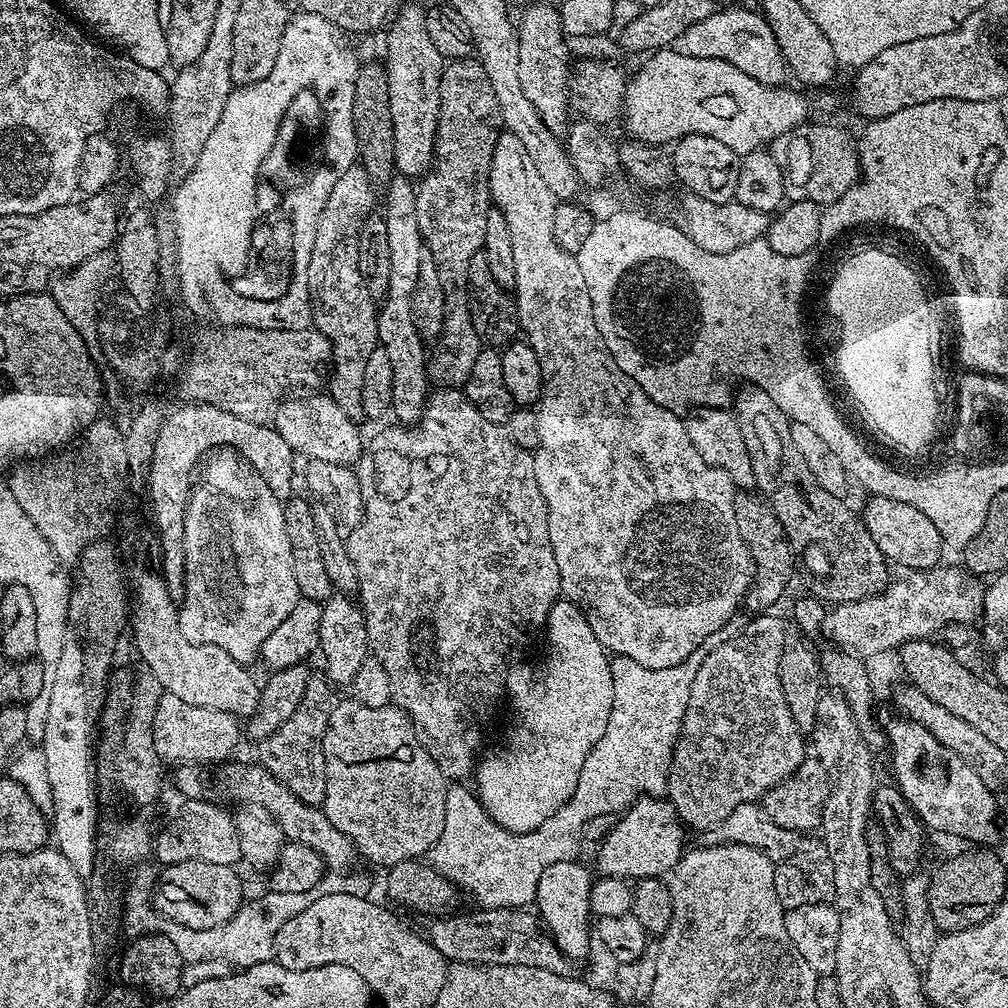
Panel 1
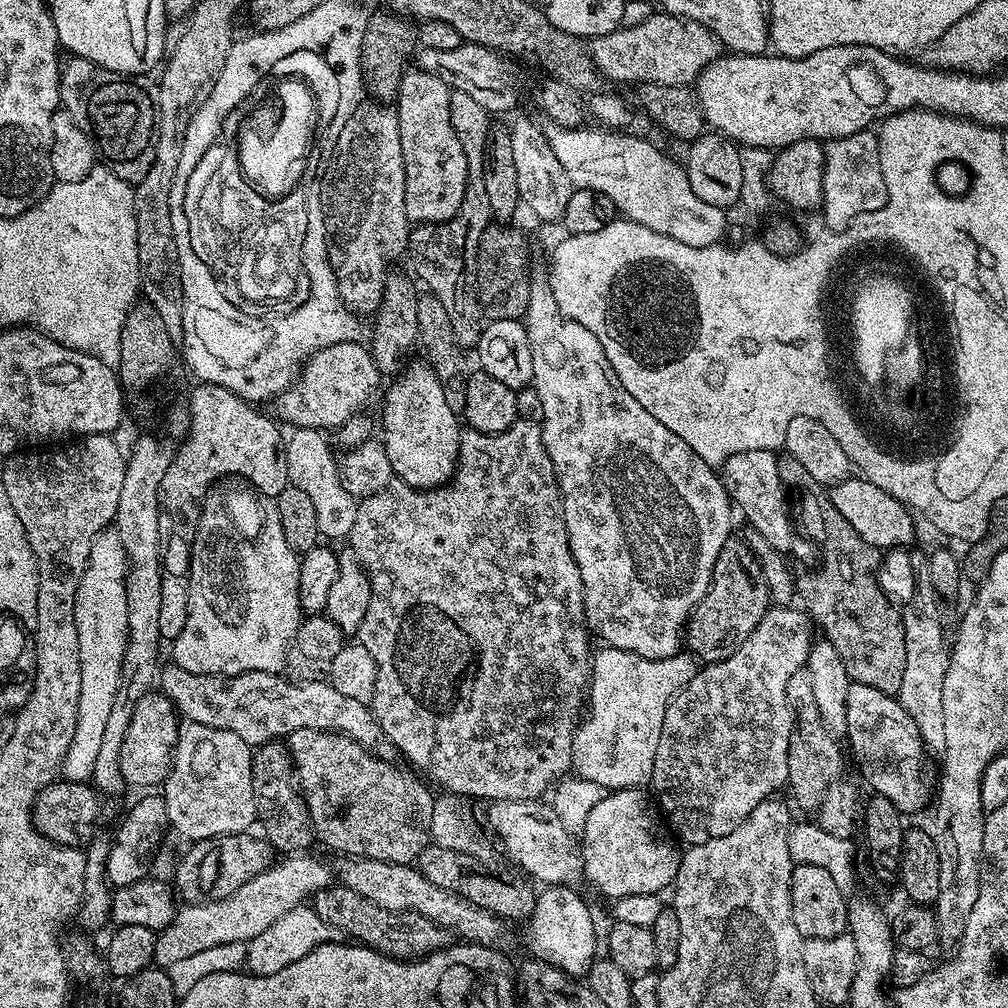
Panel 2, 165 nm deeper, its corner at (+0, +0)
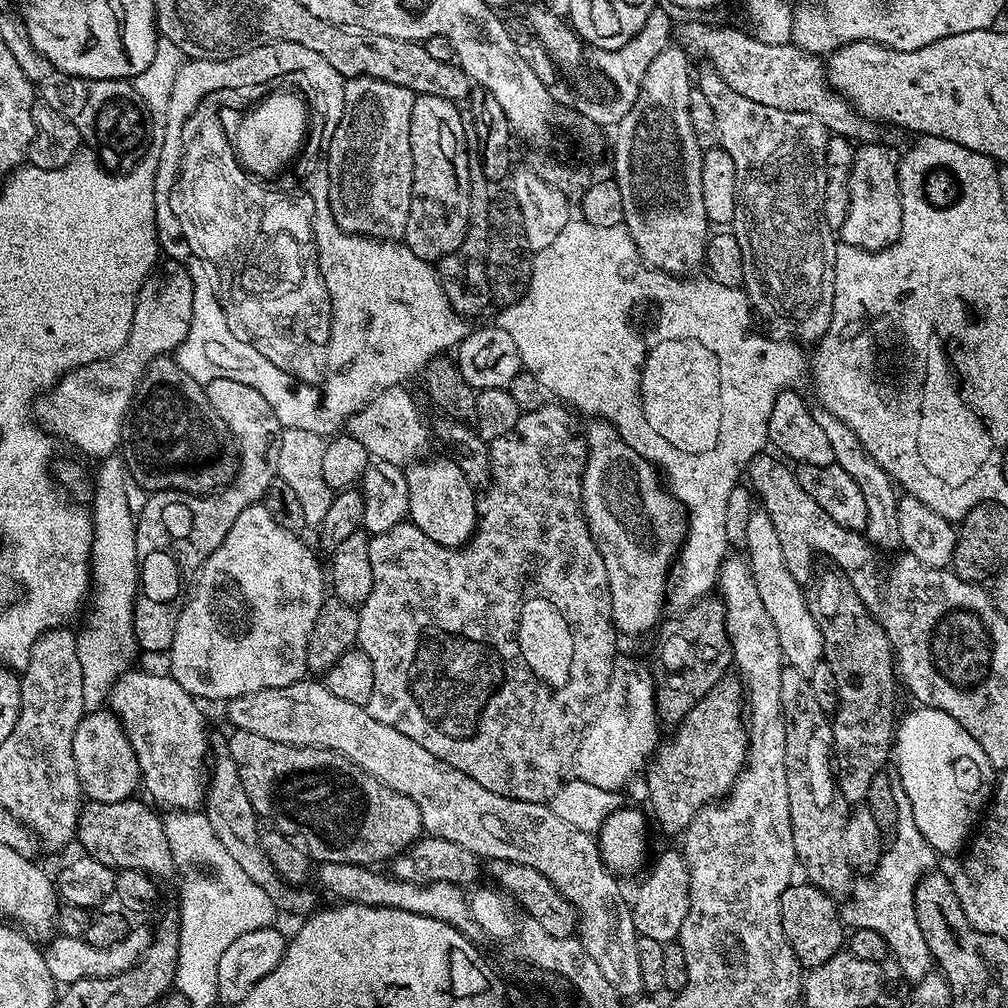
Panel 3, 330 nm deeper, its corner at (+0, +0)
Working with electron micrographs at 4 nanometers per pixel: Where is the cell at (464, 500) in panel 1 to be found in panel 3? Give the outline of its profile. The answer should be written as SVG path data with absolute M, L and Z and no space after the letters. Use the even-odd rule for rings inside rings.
M545 402L538 410L523 413L518 418L515 432L488 444L492 471L490 483L477 499L476 530L464 547L438 546L434 538L426 538L426 534L422 534L422 530L418 530L418 526L410 522L375 533L368 542L374 586L358 608L360 621L356 643L374 666L374 690L366 705L369 714L378 718L382 726L394 726L398 734L414 738L418 746L430 750L434 758L450 762L454 770L470 774L470 778L474 778L474 782L478 782L486 790L494 790L494 794L502 794L521 804L543 804L550 801L569 779L584 732L599 713L606 686L610 682L612 661L618 652L618 633L612 620L606 562L602 562L602 554L584 522L580 507L580 476L588 460L588 445L583 435L575 436L568 429L568 424L564 421L568 416L567 411L569 409L559 403Z

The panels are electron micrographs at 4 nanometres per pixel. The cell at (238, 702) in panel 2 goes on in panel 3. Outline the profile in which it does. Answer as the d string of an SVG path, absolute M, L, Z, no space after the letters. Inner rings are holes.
M305 678L285 688L260 690L254 694L239 696L227 701L228 720L233 729L250 734L262 734L262 738L270 738L270 742L290 744L293 748L329 748L348 757L362 771L369 772L378 782L392 788L398 794L408 796L418 806L422 814L424 832L429 837L439 838L446 842L454 842L458 846L466 846L477 858L490 860L513 860L526 866L534 866L564 897L572 903L577 913L577 937L585 946L590 958L601 968L602 974L619 996L636 998L644 992L642 970L638 959L638 934L634 926L631 907L622 898L621 881L609 872L600 857L599 843L591 835L562 822L552 812L547 803L521 804L502 794L494 794L494 790L486 790L470 774L462 774L462 770L454 770L450 762L442 762L442 758L434 758L430 750L418 746L414 738L406 738L406 734L398 734L394 726L382 726L378 718L371 716L367 707L354 702L346 702L334 694L323 683L315 684L312 678Z

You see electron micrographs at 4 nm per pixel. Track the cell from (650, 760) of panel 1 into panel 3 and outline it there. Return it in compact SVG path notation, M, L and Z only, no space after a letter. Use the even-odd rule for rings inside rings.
M617 655L612 661L610 682L600 703L600 710L584 732L575 754L573 775L608 791L623 789L641 773L658 746L659 717L656 715L656 680L654 672L632 656Z

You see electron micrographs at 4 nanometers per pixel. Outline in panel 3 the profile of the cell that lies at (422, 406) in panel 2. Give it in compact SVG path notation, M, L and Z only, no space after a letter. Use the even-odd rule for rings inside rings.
M420 458L407 465L404 477L410 490L408 520L426 538L434 538L438 546L462 548L472 538L476 530L477 489L462 474L455 459L428 460Z

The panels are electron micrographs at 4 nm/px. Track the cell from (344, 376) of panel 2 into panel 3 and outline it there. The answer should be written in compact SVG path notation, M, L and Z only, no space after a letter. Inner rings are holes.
M407 387L382 388L362 411L346 421L347 435L352 436L362 446L366 446L369 457L407 466L423 457L430 441L430 424L420 417L416 400L407 392Z

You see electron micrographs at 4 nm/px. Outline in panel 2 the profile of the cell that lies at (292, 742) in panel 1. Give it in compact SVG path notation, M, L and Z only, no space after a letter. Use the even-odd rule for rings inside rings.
M270 740L253 751L252 781L256 795L256 814L259 823L264 823L263 835L268 843L280 854L307 853L311 849L308 847L314 844L314 829L287 743Z

